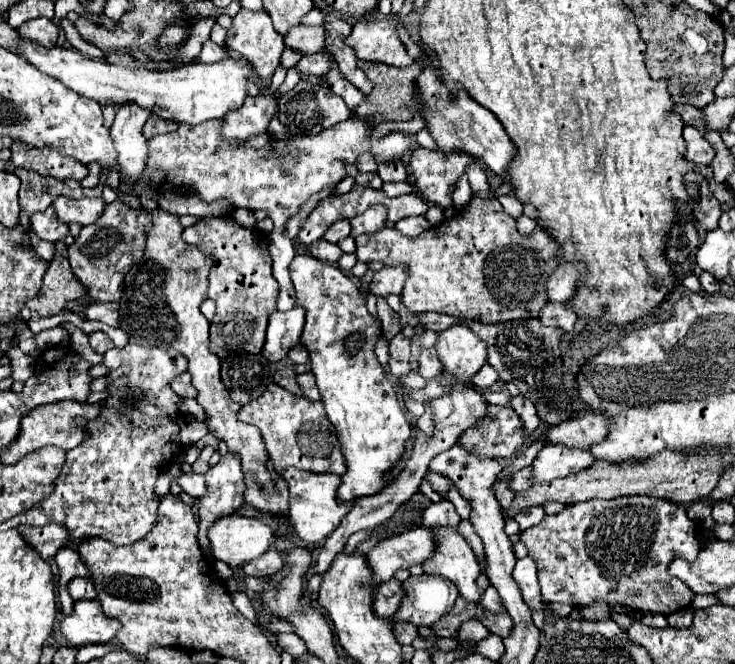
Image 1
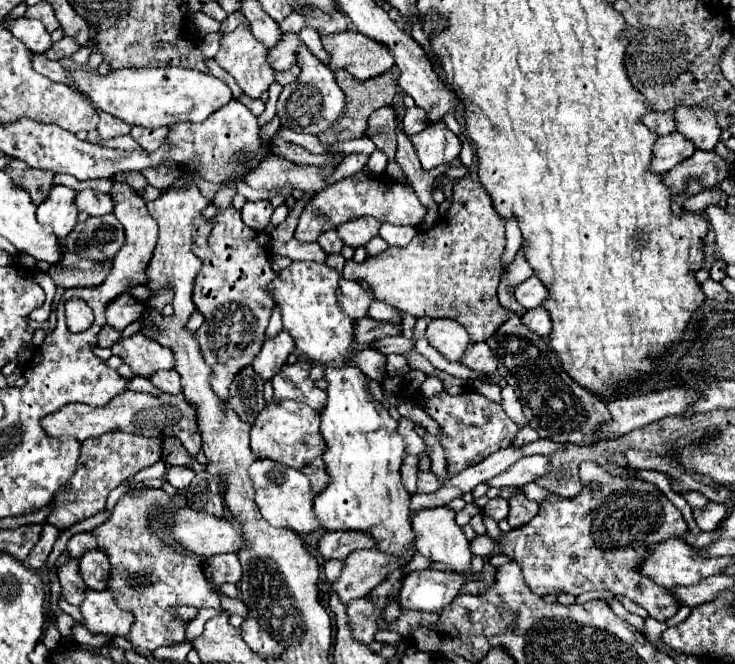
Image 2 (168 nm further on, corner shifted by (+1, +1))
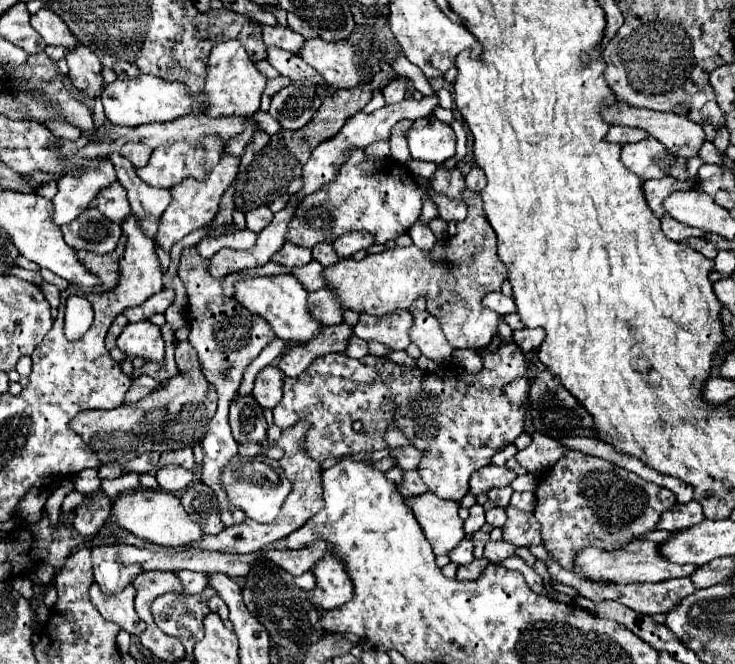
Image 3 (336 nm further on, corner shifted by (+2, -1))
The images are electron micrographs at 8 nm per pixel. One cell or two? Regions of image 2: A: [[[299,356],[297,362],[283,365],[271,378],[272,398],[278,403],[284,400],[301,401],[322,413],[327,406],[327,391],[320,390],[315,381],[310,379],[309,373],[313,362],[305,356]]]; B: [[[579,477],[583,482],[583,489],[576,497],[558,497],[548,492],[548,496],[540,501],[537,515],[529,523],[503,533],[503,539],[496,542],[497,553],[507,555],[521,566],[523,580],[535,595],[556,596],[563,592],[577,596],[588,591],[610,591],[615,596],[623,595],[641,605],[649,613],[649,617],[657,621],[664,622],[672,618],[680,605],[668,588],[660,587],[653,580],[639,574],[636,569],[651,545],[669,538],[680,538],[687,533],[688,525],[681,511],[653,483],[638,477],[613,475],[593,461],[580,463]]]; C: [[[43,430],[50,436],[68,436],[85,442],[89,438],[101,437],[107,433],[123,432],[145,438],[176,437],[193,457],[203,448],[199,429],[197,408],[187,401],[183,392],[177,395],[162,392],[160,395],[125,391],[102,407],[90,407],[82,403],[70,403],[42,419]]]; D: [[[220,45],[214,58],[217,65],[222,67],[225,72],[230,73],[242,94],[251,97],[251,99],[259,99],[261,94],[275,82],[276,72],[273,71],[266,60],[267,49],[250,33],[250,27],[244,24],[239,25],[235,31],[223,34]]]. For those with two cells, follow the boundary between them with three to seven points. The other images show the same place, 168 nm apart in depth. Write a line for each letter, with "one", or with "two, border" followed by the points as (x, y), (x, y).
A: one
B: one
C: one
D: one

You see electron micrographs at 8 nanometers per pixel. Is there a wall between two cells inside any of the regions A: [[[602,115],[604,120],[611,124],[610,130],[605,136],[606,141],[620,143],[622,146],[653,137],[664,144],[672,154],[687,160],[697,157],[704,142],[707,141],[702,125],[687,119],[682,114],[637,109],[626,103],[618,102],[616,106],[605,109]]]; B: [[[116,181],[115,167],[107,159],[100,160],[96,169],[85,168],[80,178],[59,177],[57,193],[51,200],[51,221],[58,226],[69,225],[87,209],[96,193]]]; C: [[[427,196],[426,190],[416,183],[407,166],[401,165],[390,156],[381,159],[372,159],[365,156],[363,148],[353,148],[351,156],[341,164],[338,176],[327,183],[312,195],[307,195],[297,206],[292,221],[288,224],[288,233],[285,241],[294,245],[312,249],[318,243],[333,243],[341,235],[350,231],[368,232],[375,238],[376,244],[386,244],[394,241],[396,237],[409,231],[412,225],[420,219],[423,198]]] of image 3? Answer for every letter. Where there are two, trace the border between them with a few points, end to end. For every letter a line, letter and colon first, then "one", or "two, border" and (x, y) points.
A: two, border (611, 125), (623, 124), (641, 127), (649, 136)
B: one
C: one

